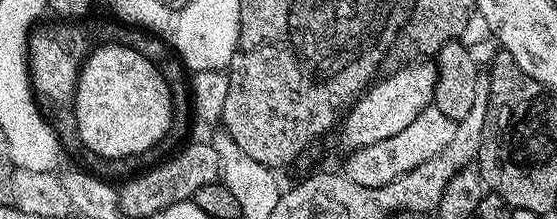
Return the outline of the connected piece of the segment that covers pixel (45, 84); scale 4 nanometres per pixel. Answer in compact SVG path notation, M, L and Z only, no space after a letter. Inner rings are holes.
M67 21L63 27L43 27L39 25L32 30L27 45L27 76L31 78L31 94L35 96L36 103L51 106L51 111L55 116L50 116L49 122L55 131L55 136L59 138L60 148L72 151L73 154L83 154L82 166L90 174L99 179L108 181L126 181L139 175L143 171L148 171L150 167L156 167L161 162L160 157L168 153L174 153L184 146L187 135L187 119L183 115L174 116L171 130L167 136L157 144L153 150L146 151L141 157L132 157L130 159L106 159L100 155L94 155L91 151L85 150L82 141L79 139L79 130L75 120L75 90L79 84L79 69L81 66L81 54L79 47L90 48L91 31L87 27L79 27L78 22ZM167 151L167 152L166 152ZM159 154L159 156L155 156Z

